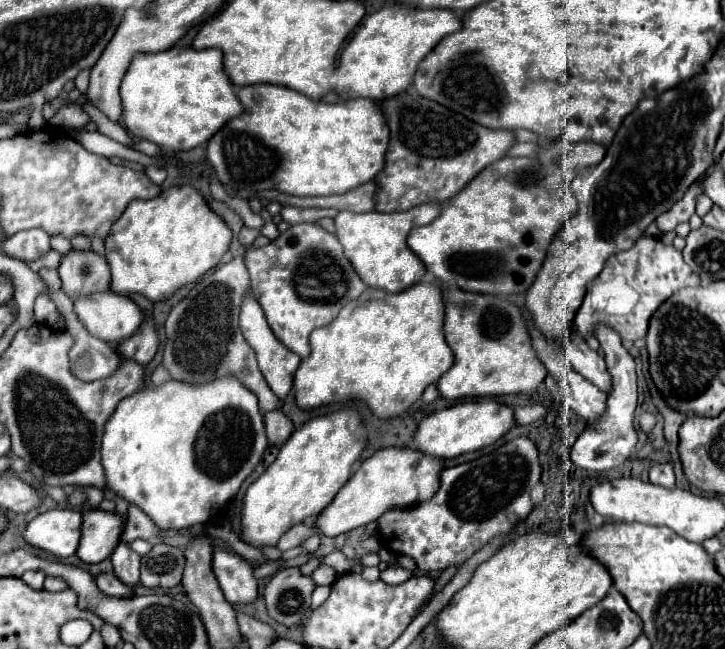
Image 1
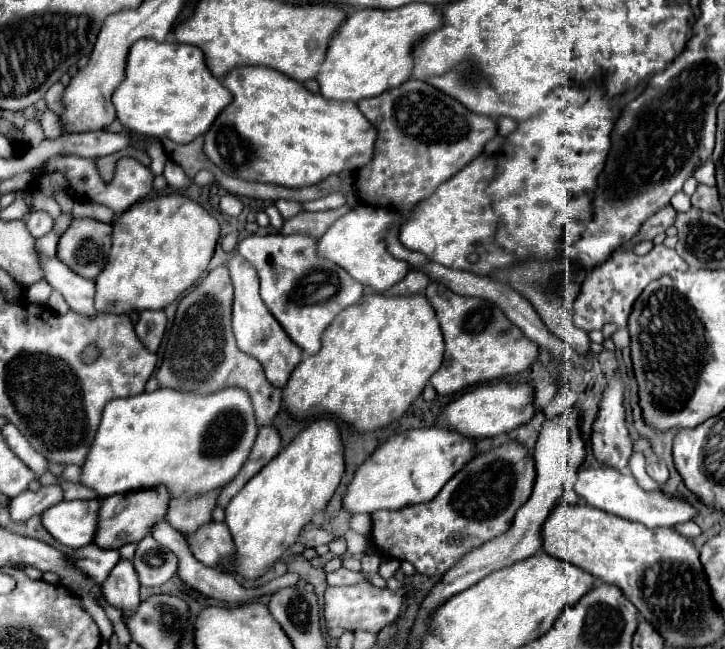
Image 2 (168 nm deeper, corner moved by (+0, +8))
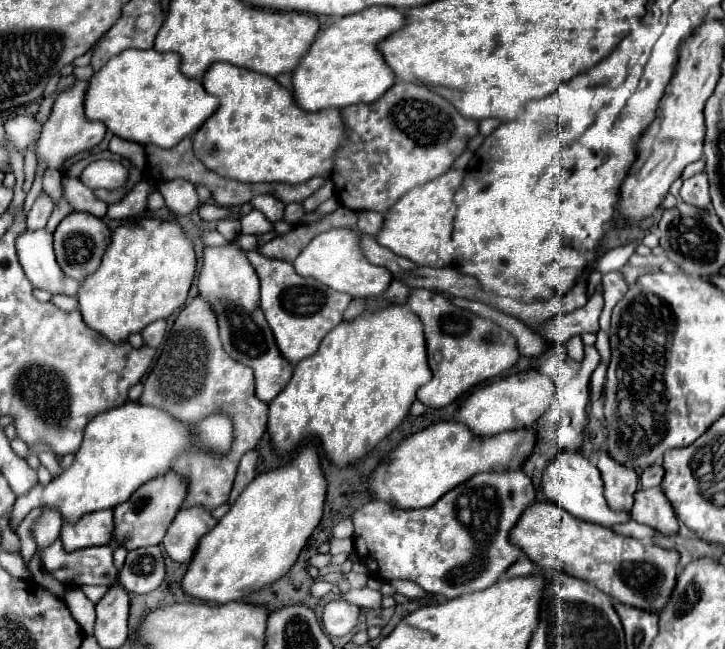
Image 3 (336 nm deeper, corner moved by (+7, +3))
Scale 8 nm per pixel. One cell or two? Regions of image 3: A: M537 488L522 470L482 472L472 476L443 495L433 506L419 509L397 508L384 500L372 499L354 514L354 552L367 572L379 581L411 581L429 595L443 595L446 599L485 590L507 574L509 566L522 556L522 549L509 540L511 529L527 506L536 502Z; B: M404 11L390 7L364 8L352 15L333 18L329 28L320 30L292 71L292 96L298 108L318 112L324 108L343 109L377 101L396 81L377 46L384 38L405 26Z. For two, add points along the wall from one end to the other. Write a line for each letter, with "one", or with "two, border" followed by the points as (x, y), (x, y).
A: one
B: one

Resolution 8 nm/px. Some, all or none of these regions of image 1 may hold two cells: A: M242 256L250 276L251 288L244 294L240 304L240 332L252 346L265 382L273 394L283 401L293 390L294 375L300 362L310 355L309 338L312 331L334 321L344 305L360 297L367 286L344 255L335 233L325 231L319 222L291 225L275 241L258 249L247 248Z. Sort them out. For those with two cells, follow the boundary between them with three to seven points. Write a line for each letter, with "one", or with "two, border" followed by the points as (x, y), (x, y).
A: two, border (251, 289), (272, 333), (302, 359)

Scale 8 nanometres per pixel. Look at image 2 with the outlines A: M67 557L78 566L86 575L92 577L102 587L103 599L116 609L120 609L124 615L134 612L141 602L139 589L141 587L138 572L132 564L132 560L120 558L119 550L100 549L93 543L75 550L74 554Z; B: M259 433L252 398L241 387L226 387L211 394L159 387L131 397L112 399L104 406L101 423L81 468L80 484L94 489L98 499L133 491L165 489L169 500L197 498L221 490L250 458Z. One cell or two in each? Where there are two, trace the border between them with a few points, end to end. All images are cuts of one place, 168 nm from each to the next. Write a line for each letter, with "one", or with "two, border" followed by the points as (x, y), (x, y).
A: two, border (121, 558), (111, 568), (101, 585)
B: one

